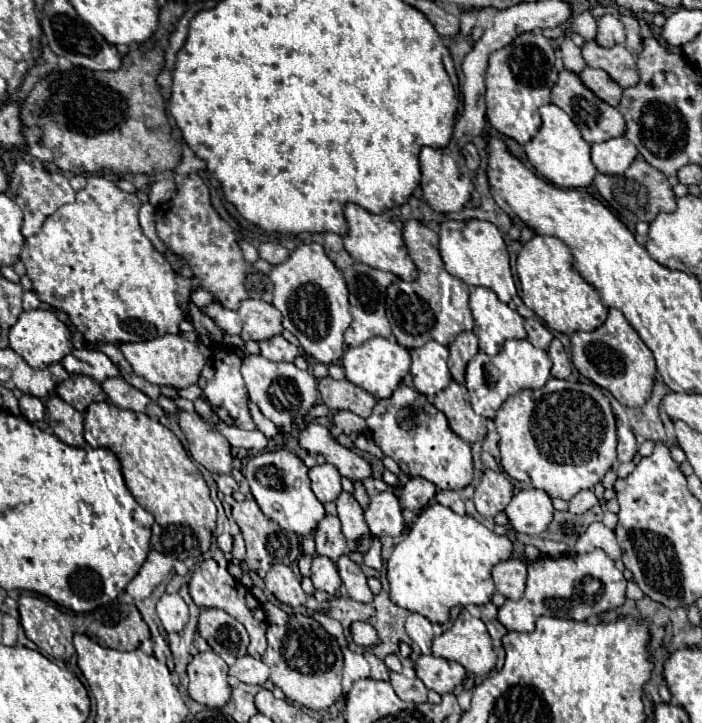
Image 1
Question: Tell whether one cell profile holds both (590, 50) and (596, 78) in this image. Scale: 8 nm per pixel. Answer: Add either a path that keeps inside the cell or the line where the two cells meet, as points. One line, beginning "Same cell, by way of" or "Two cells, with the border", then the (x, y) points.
Two cells, with the border (587, 66), (606, 71), (623, 90)

